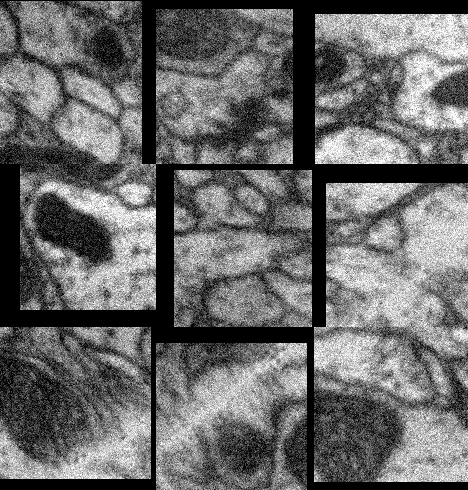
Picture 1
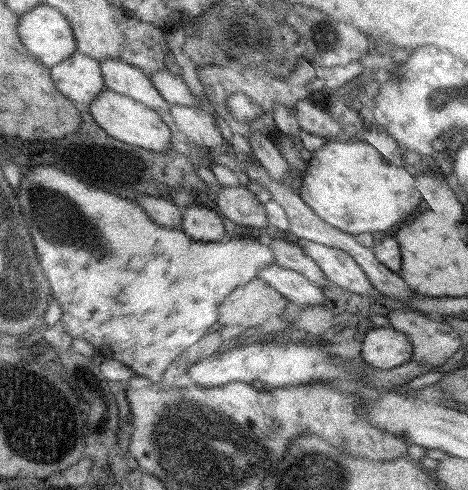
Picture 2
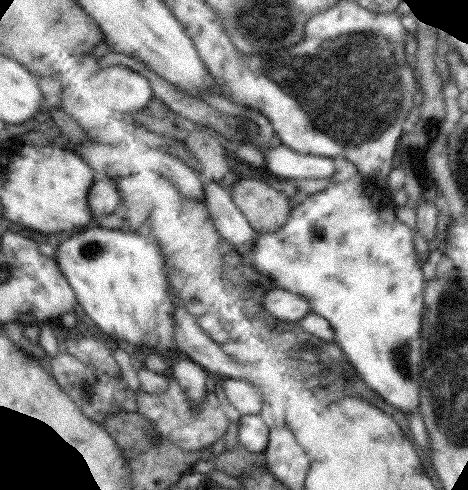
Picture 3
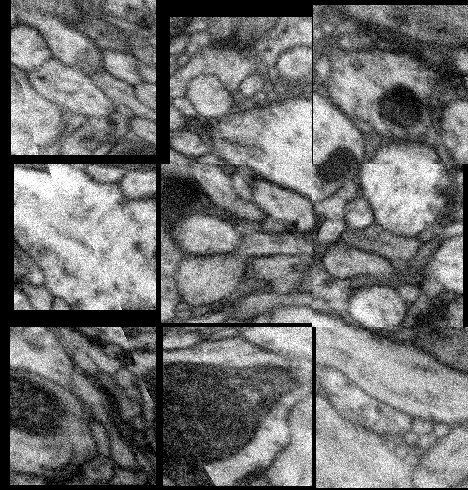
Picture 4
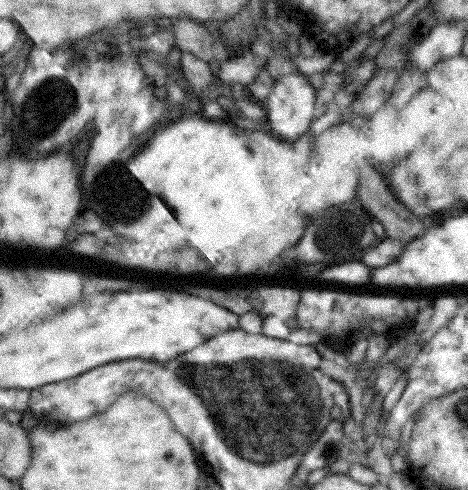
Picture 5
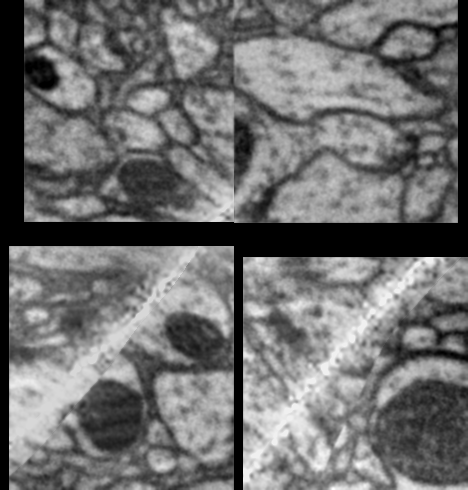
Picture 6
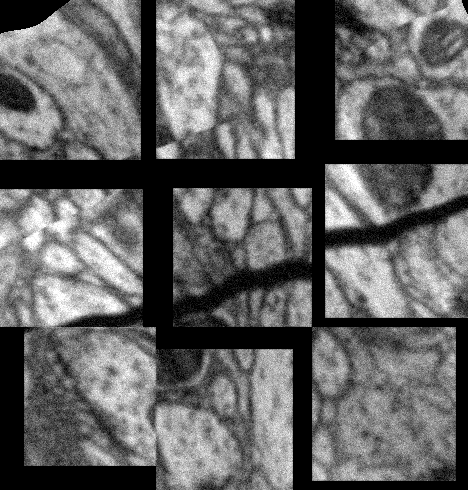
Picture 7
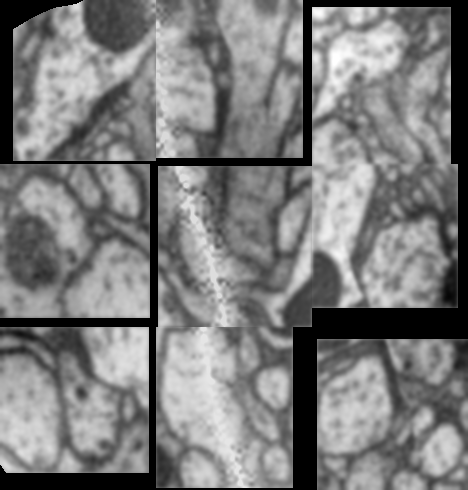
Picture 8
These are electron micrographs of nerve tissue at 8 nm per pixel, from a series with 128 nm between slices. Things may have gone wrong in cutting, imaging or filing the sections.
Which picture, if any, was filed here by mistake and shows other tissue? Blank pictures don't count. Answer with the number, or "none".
none

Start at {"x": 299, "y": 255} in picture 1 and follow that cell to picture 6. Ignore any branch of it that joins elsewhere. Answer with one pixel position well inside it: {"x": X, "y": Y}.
{"x": 203, "y": 177}

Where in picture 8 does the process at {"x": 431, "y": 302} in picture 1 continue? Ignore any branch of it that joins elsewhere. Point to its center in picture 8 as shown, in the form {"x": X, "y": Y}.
{"x": 199, "y": 476}

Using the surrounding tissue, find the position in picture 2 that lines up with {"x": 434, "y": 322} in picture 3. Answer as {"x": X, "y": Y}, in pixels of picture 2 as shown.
{"x": 20, "y": 263}

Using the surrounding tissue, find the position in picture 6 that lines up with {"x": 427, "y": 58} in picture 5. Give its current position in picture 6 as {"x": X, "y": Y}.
{"x": 55, "y": 24}

